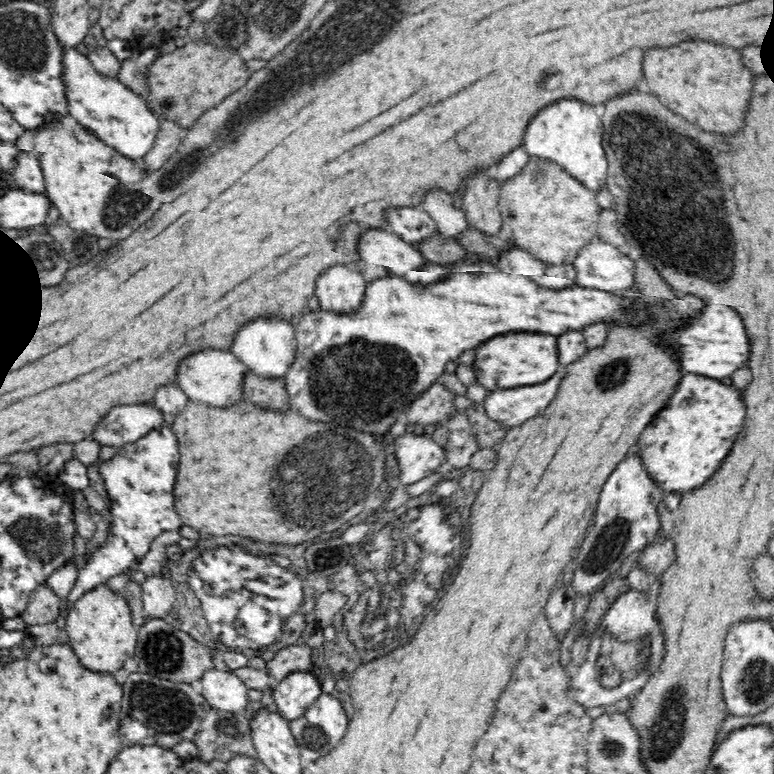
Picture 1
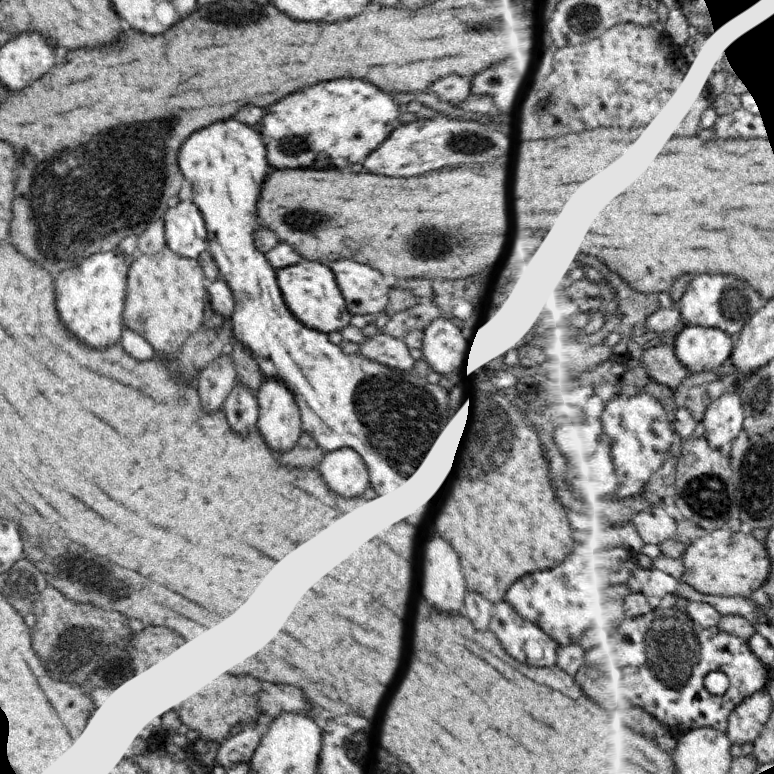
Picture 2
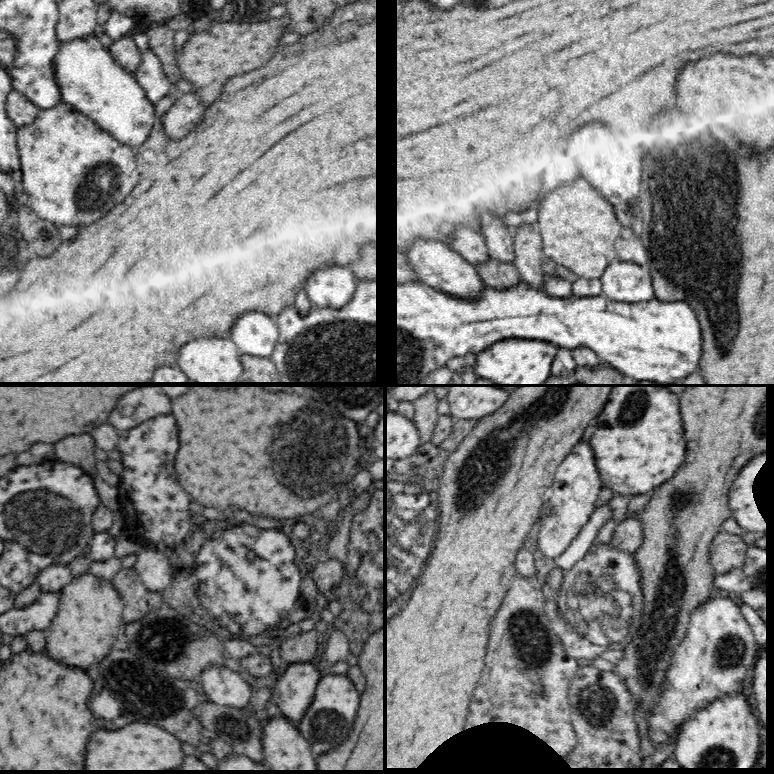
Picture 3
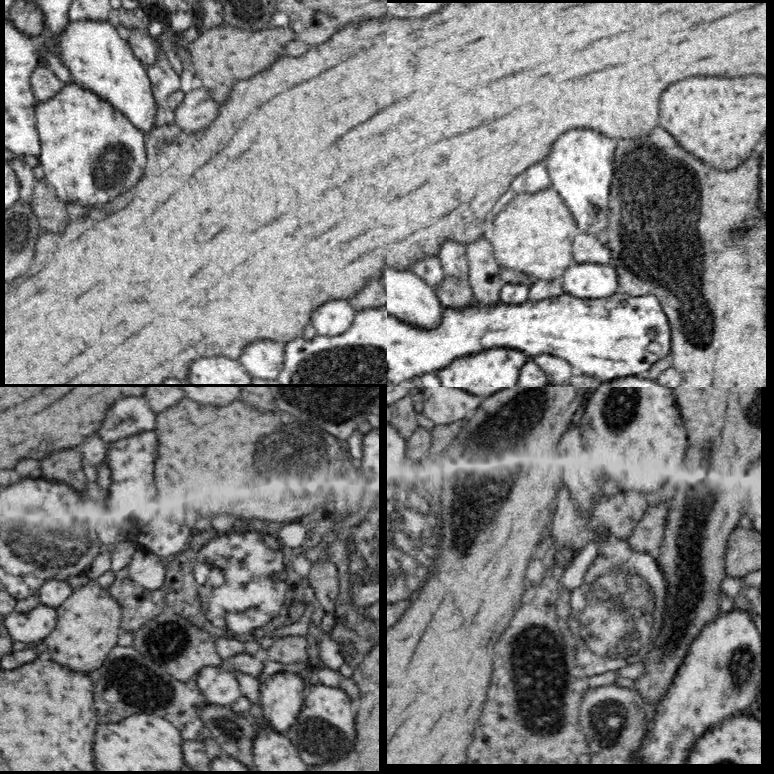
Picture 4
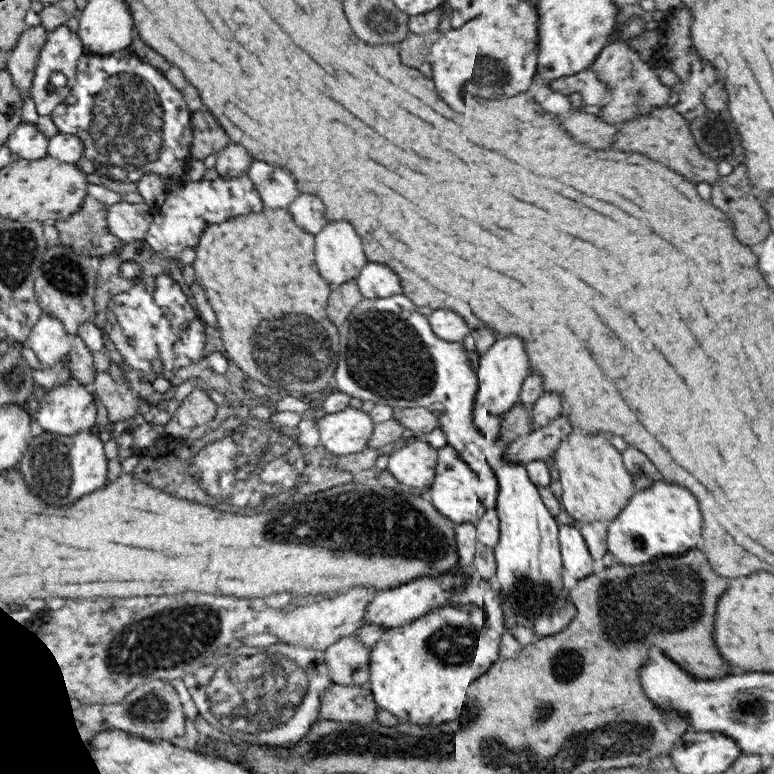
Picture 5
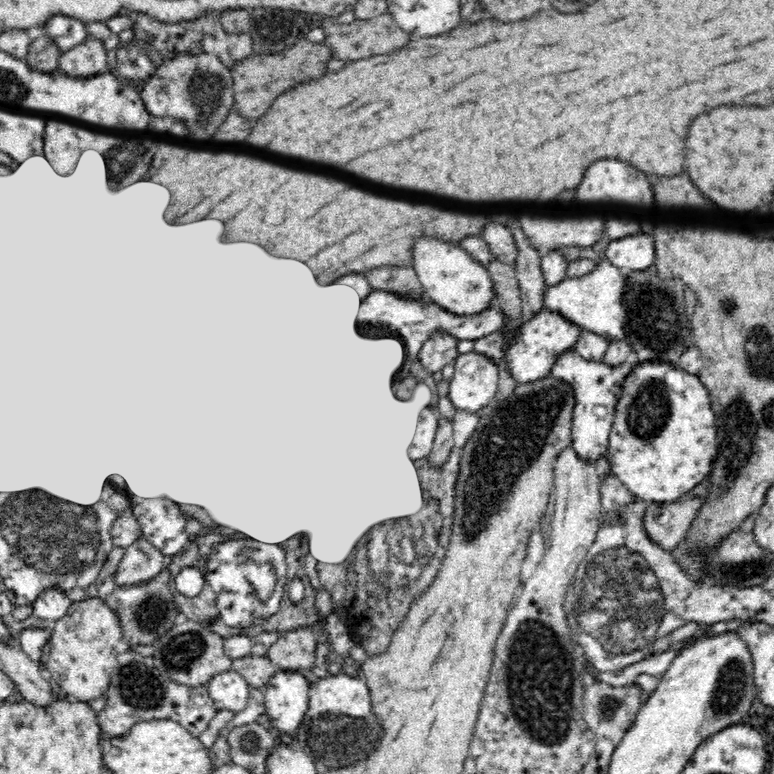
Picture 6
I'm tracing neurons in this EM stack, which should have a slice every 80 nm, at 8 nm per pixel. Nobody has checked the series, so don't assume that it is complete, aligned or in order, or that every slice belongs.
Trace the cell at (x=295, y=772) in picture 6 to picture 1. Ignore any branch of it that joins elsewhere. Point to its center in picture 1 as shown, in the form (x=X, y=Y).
(x=276, y=746)

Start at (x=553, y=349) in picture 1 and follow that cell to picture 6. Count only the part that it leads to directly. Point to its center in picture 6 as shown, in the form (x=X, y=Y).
(x=531, y=355)

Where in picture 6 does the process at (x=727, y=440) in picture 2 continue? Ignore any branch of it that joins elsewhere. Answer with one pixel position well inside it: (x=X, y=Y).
(x=230, y=691)

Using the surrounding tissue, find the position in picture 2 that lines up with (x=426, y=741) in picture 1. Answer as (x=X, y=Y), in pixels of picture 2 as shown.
(x=675, y=190)

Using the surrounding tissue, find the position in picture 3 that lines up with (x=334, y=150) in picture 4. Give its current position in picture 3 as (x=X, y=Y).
(x=335, y=132)

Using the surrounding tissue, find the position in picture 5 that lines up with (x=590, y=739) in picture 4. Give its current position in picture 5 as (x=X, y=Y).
(x=121, y=697)

